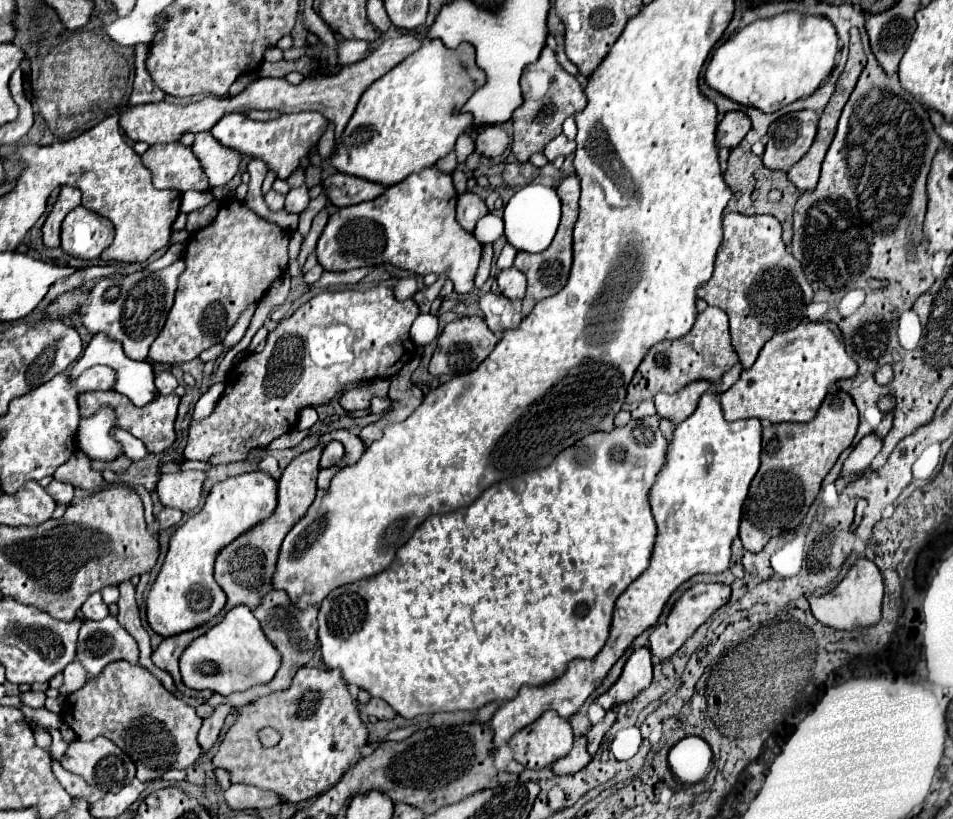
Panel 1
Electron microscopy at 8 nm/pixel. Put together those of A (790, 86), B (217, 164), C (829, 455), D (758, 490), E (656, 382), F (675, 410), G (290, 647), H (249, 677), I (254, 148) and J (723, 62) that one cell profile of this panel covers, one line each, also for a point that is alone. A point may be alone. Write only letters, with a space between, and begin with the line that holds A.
A J
B
C D
E
F
G
H
I

